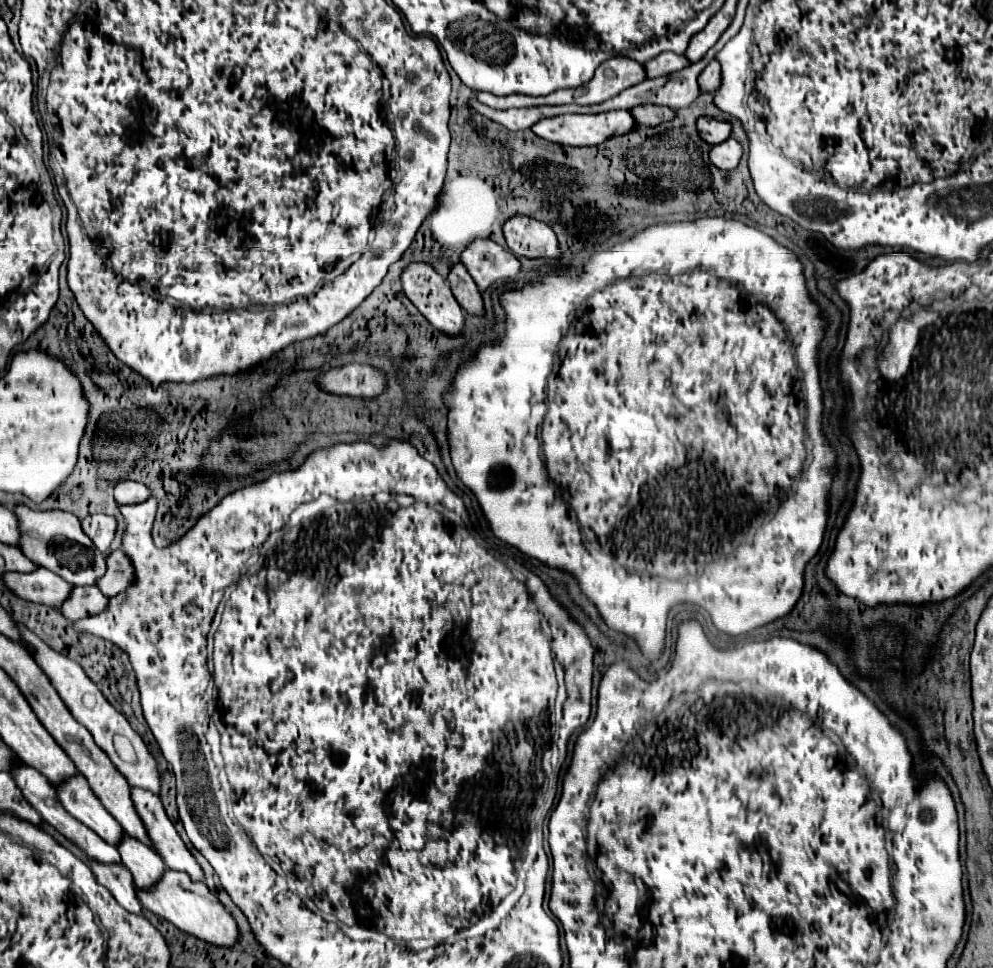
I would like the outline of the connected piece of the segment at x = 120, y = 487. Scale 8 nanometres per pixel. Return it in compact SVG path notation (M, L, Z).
M123 480L115 486L115 500L119 504L139 504L139 502L145 502L149 496L151 496L149 488L139 482Z

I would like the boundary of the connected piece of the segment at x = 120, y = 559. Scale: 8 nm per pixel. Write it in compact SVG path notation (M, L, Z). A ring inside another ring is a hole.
M115 550L107 556L107 572L97 580L97 586L105 596L113 598L115 594L127 590L131 582L135 582L135 568L131 566L131 560L127 560L127 554L121 550Z

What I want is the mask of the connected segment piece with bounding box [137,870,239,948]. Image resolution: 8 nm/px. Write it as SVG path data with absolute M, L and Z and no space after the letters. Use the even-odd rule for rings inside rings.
M167 870L161 882L157 882L151 890L143 892L137 890L137 896L143 904L143 908L159 914L161 918L175 924L179 930L219 948L233 948L239 942L239 928L235 918L223 908L223 904L217 900L217 896L203 884L203 882L191 882L191 878L183 872Z

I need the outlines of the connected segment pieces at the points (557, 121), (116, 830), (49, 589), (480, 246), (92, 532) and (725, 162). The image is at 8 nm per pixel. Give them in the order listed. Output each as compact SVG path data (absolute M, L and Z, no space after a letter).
M611 110L611 112L601 112L601 114L563 114L563 116L553 116L553 118L543 118L539 120L531 130L549 140L557 142L563 146L593 146L609 140L611 136L621 136L627 134L631 128L635 128L635 118L629 110Z
M75 776L63 782L57 788L57 796L73 818L91 828L107 844L119 846L119 838L125 834L123 826L103 808L83 776Z
M39 568L29 574L11 572L5 574L3 580L7 582L7 588L13 590L17 596L29 602L55 606L55 608L59 608L67 600L67 594L71 594L73 590L69 582L65 582L63 578L59 578L57 574L45 568Z
M485 238L473 240L461 258L481 292L497 280L507 280L521 272L521 262L513 252Z
M91 514L81 520L83 532L97 544L101 552L109 550L109 544L115 538L117 532L117 518L107 516L107 514Z
M731 136L727 138L725 142L721 144L715 144L709 152L709 158L711 162L717 166L717 168L723 168L723 170L733 170L737 168L739 160L743 156L743 146Z

